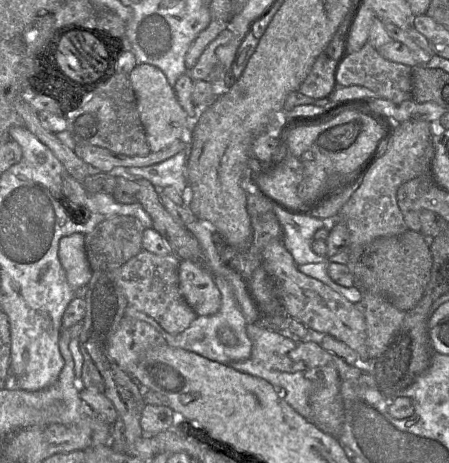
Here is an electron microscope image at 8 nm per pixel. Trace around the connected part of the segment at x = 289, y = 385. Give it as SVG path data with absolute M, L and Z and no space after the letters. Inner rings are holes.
M253 358L232 362L229 365L240 372L265 379L295 411L308 421L312 420L309 405L312 382L304 376L304 372L287 373L270 369Z

